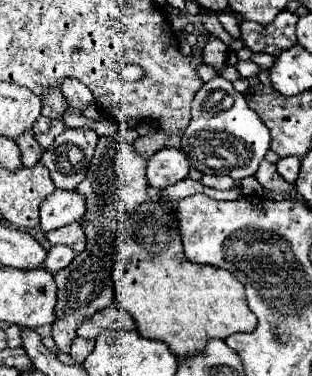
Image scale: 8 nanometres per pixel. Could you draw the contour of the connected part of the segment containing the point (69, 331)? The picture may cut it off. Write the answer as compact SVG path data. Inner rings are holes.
M113 120L117 130L113 136L101 136L91 158L91 166L87 170L85 180L77 186L77 190L87 198L87 212L81 218L81 226L87 234L87 250L73 258L73 262L57 272L57 306L55 314L57 320L51 326L51 334L59 352L69 354L71 342L75 338L75 330L89 320L95 312L113 304L113 256L115 256L115 230L119 228L117 210L123 208L125 212L133 212L141 202L147 200L147 176L145 166L147 158L139 154L133 144L125 142L119 132L131 130L137 122L117 122Z

